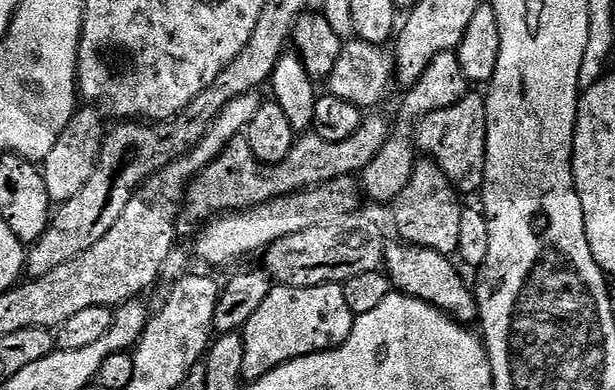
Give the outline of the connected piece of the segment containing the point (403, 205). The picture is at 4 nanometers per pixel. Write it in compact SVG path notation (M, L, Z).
M417 163L404 189L396 197L394 201L396 226L407 243L451 257L459 246L459 218L462 211L459 198L461 197L439 163L431 163Z

